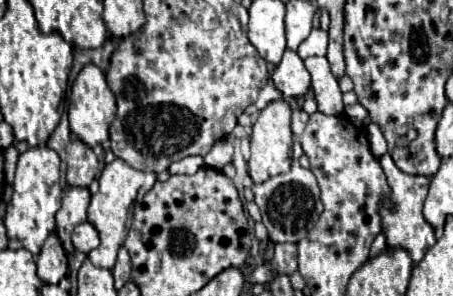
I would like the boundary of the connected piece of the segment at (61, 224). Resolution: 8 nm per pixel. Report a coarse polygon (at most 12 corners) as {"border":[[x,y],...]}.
{"border":[[69,187],[57,211],[55,233],[67,255],[73,227],[87,219],[87,187]]}

